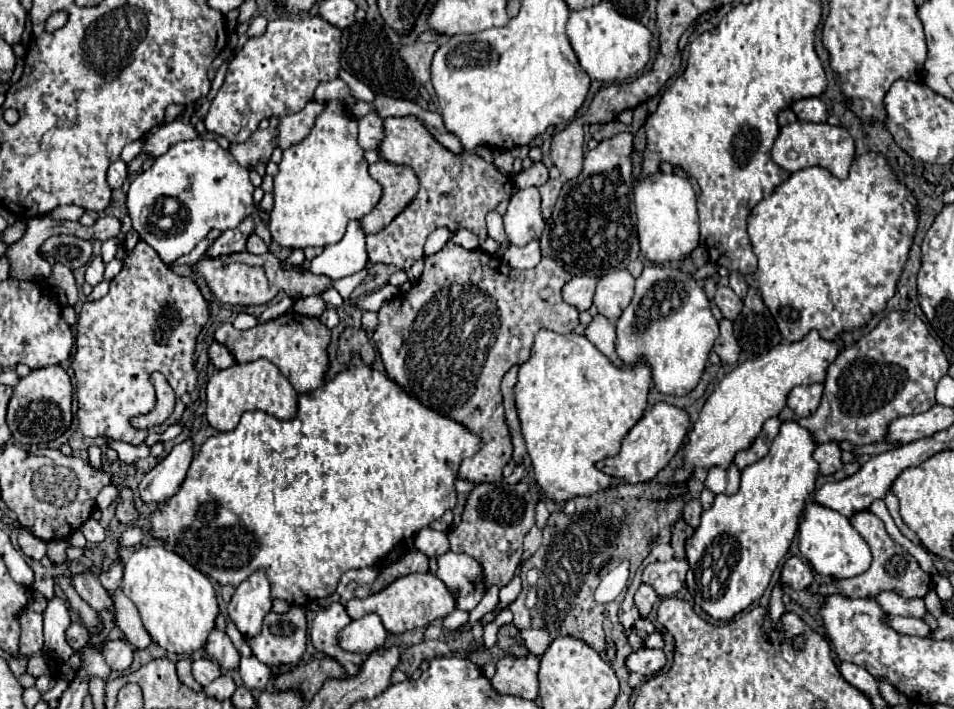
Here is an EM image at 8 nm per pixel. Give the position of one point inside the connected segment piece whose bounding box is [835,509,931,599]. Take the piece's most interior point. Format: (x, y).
(893, 569)

